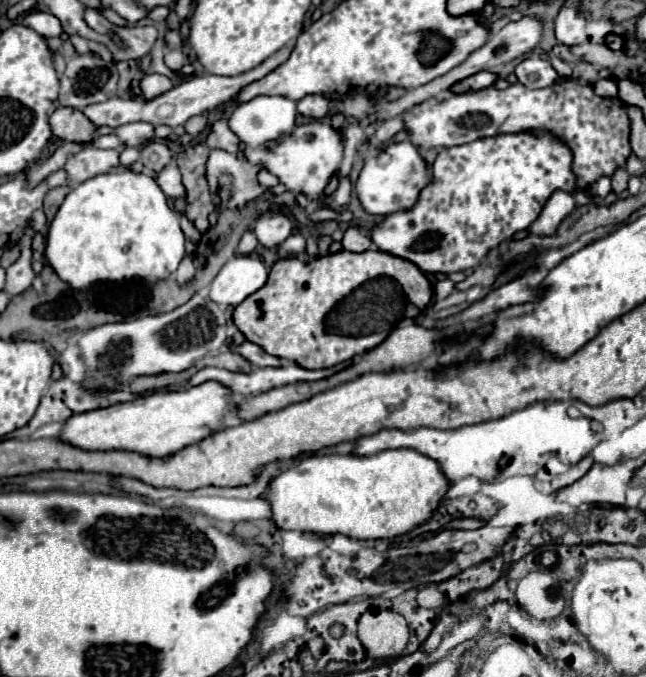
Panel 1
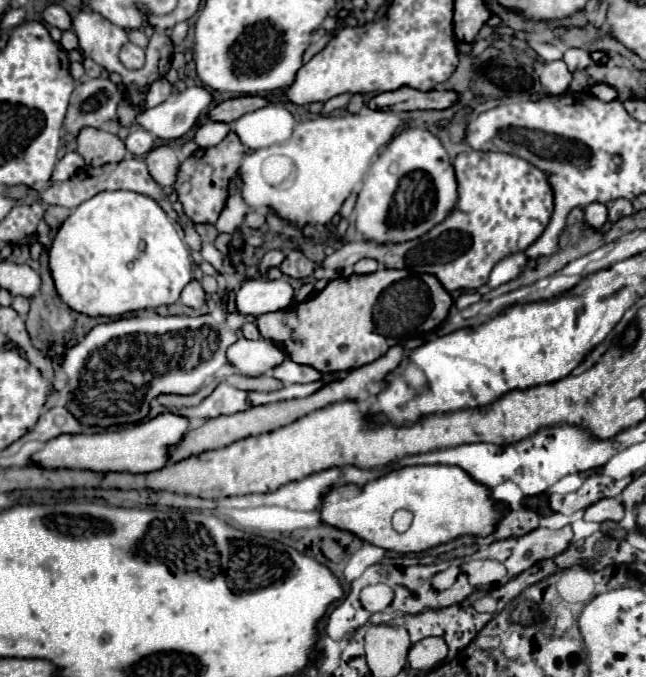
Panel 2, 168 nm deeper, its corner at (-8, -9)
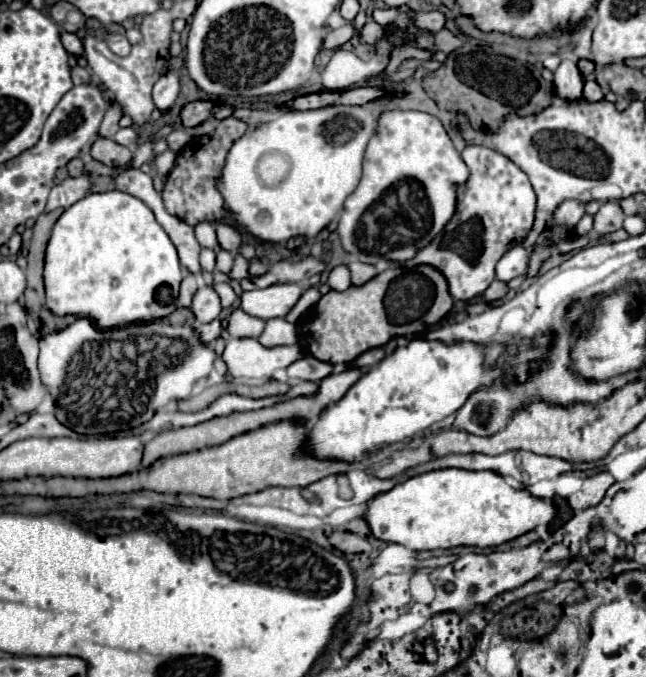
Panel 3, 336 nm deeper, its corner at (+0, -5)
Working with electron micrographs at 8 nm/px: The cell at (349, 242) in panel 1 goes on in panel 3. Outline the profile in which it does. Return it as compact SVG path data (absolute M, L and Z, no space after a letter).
M351 262L349 270L351 270L353 286L361 286L361 284L369 282L373 276L377 276L377 268L371 264L363 264L363 262Z

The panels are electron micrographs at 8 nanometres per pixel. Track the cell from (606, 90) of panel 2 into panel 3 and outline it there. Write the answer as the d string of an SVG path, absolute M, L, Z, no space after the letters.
M587 80L585 82L585 88L583 88L583 98L589 100L589 102L597 102L603 98L603 92L599 88L599 84L595 80Z

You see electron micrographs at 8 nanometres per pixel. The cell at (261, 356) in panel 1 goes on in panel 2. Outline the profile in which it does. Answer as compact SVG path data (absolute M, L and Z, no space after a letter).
M285 358L281 364L277 364L277 368L273 368L273 376L283 384L295 384L295 382L315 382L321 378L321 372Z

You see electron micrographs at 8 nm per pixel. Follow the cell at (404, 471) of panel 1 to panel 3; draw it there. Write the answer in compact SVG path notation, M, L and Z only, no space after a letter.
M445 468L427 472L415 478L409 478L403 484L397 484L391 492L381 494L369 502L367 522L375 538L383 542L395 542L411 550L437 550L437 548L455 548L455 546L473 546L473 548L495 548L505 542L511 542L537 526L549 526L557 518L557 508L543 498L529 494L525 488L513 488L497 472L469 472L459 468Z

